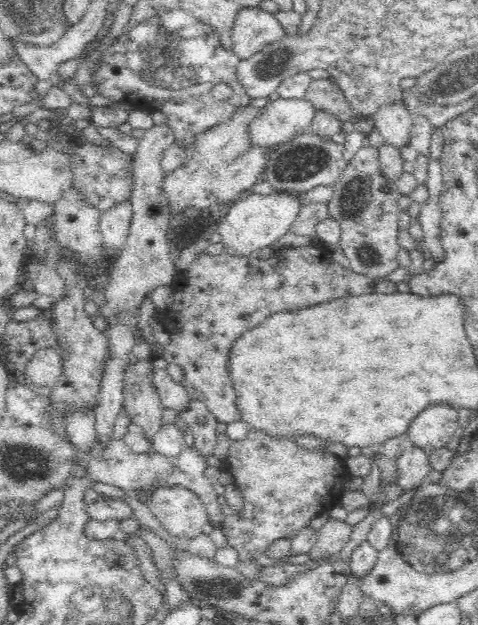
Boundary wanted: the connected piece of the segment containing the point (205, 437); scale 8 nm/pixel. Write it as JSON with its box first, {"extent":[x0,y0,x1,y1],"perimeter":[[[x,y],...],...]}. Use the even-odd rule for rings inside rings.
{"extent":[177,398,219,462],"perimeter":[[[193,398],[190,399],[187,408],[177,414],[187,424],[187,431],[194,438],[191,448],[195,449],[203,462],[207,462],[217,450],[219,420],[203,401]]]}

